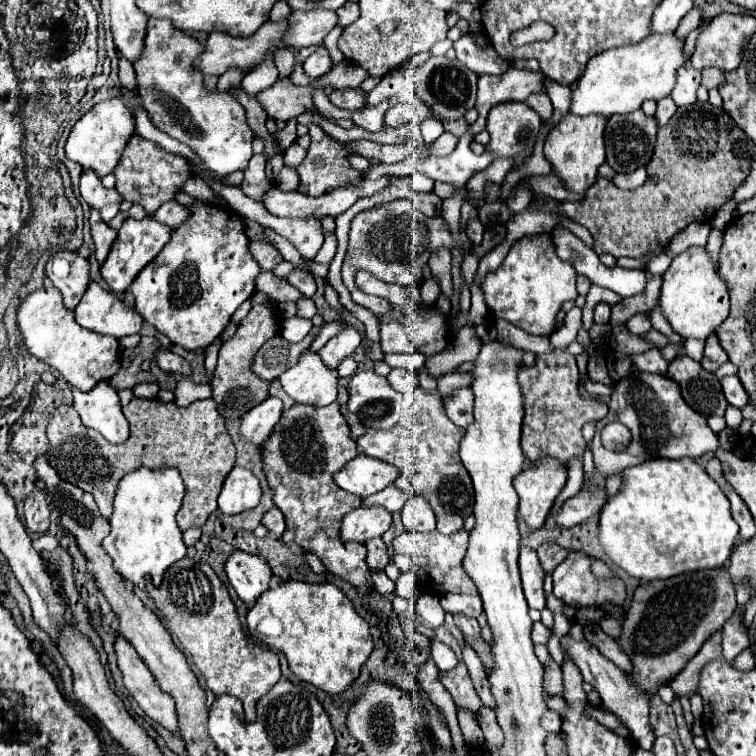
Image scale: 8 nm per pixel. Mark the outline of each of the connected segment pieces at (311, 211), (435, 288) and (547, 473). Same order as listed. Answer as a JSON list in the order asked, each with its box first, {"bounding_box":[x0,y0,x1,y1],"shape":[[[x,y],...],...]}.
[{"bounding_box":[263,176,391,218],"shape":[[[381,176],[379,180],[371,182],[371,180],[363,180],[359,186],[347,186],[347,188],[335,188],[331,190],[329,194],[323,194],[323,196],[317,196],[317,198],[311,198],[311,196],[305,196],[297,190],[293,192],[281,192],[277,186],[273,186],[271,190],[265,192],[263,196],[263,202],[267,204],[267,210],[273,214],[273,216],[279,216],[279,218],[325,218],[325,216],[339,216],[343,214],[349,206],[353,206],[355,200],[359,198],[365,198],[365,196],[371,196],[371,194],[377,194],[379,190],[385,190],[387,186],[391,186],[391,178],[389,176]]]},{"bounding_box":[421,276,441,304],"shape":[[[433,276],[423,282],[423,286],[421,286],[421,296],[423,296],[425,304],[433,304],[433,298],[439,298],[439,294],[441,294],[439,282],[435,282]]]},{"bounding_box":[513,458,567,528],"shape":[[[547,458],[547,462],[539,462],[539,466],[525,462],[523,472],[513,480],[519,494],[519,516],[531,528],[541,528],[565,482],[567,468],[559,466],[555,458]]]}]

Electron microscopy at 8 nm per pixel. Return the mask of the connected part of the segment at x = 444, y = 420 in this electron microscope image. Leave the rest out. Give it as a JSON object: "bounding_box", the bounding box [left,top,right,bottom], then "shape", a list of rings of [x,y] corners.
{"bounding_box":[357,392,473,534],"shape":[[[419,392],[413,398],[411,408],[403,420],[391,430],[367,430],[363,438],[357,440],[363,454],[389,462],[399,468],[401,476],[395,486],[405,494],[423,496],[435,510],[437,530],[443,534],[453,534],[463,530],[465,518],[473,512],[473,484],[459,458],[459,442],[465,430],[455,426],[441,408],[439,392]]]}

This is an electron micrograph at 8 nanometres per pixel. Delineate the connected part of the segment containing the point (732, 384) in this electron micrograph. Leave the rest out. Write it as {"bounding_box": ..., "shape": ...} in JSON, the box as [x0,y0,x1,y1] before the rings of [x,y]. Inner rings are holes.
{"bounding_box":[721,376,749,408],"shape":[[[725,376],[721,378],[721,386],[723,386],[723,392],[725,392],[725,398],[731,406],[737,406],[737,408],[743,408],[749,404],[749,396],[741,384],[741,380],[737,376]]]}

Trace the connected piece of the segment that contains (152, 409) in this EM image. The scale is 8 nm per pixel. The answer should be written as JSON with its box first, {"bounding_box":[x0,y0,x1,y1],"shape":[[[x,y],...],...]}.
{"bounding_box":[47,398,235,530],"shape":[[[133,398],[123,408],[123,414],[131,424],[131,436],[123,444],[111,444],[97,434],[97,430],[83,426],[77,410],[71,404],[61,404],[47,426],[49,464],[63,480],[75,484],[83,492],[93,494],[103,518],[109,518],[113,512],[113,496],[119,478],[141,466],[175,466],[179,468],[187,486],[183,506],[177,514],[177,524],[181,530],[193,526],[201,528],[209,514],[217,508],[221,484],[235,466],[235,446],[227,434],[225,418],[219,416],[215,402],[211,398],[197,400],[191,406],[181,408],[175,402]]]}

